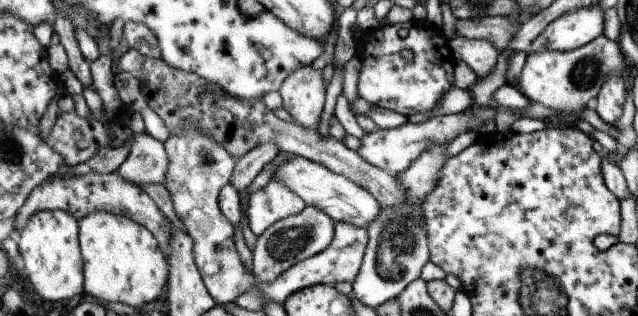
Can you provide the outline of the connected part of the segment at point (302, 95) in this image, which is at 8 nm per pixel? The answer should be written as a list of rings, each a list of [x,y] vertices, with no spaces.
[[[302,67],[302,69],[298,69],[293,76],[290,76],[282,84],[280,92],[283,97],[283,107],[290,113],[295,122],[298,122],[302,127],[315,130],[320,127],[322,116],[325,115],[328,92],[328,84],[322,78],[321,70],[316,70],[314,67]]]

